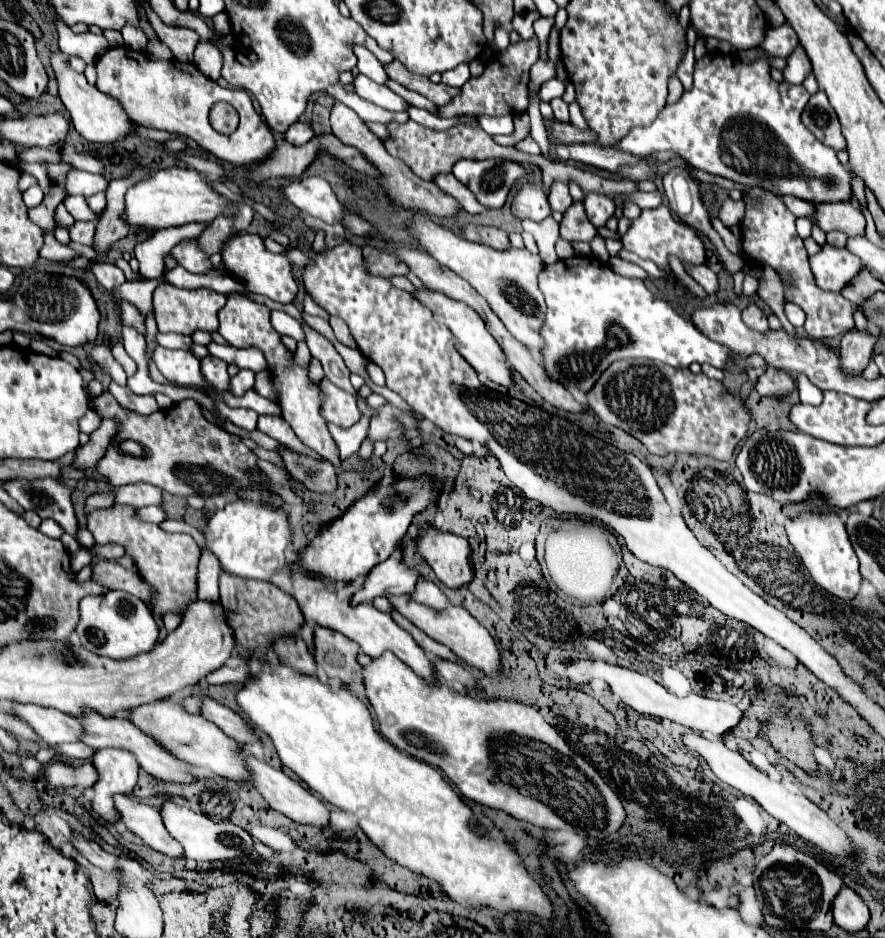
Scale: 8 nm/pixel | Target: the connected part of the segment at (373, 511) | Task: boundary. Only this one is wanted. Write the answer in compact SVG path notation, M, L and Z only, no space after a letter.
M428 478L396 480L386 488L358 498L344 516L324 526L316 538L298 552L298 564L304 570L332 582L350 584L358 576L366 576L376 564L386 560L406 534L412 516L424 510L432 500L432 486Z

